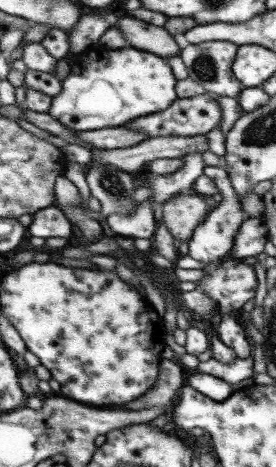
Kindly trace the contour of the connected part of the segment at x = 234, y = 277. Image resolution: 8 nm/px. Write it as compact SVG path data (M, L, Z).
M204 165L202 174L208 176L217 187L222 196L219 205L212 207L192 232L188 238L187 256L202 262L204 277L197 281L197 289L201 295L205 294L207 298L213 299L216 304L216 312L220 315L221 321L214 325L217 338L225 345L231 348L236 354L236 358L249 358L252 356L252 346L246 331L242 328L239 318L241 306L254 297L257 279L255 279L254 267L242 262L242 259L229 257L228 252L234 241L235 233L246 215L241 209L238 198L230 185L227 173L220 167Z

